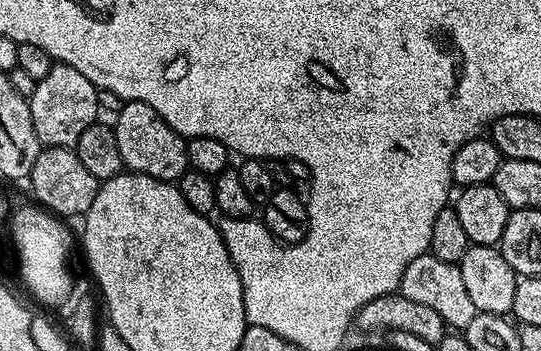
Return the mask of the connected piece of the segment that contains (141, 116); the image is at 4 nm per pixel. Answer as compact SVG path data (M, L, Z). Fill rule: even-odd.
M128 100L116 114L112 127L116 134L116 147L120 150L123 169L139 172L157 180L177 182L188 170L186 163L186 140L152 106L144 102Z

